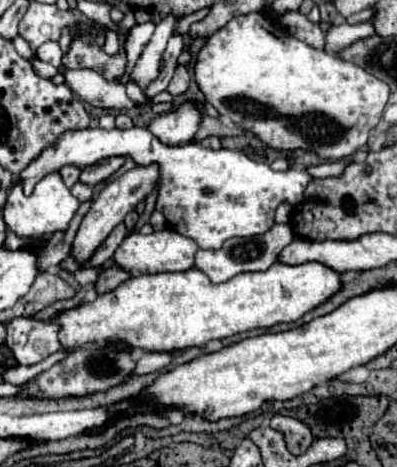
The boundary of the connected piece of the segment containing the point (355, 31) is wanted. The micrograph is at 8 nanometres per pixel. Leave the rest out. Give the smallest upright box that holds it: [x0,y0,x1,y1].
[324,18,376,52]

